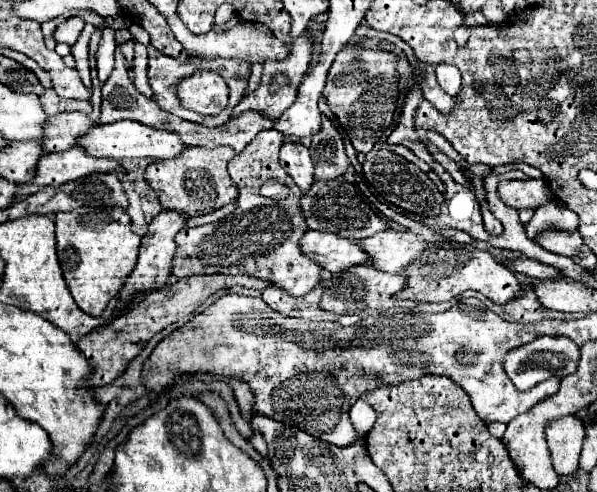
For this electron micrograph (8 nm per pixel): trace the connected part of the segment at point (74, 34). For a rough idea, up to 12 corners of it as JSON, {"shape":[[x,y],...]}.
{"shape":[[68,19],[54,32],[56,43],[72,46],[84,29],[82,19]]}

